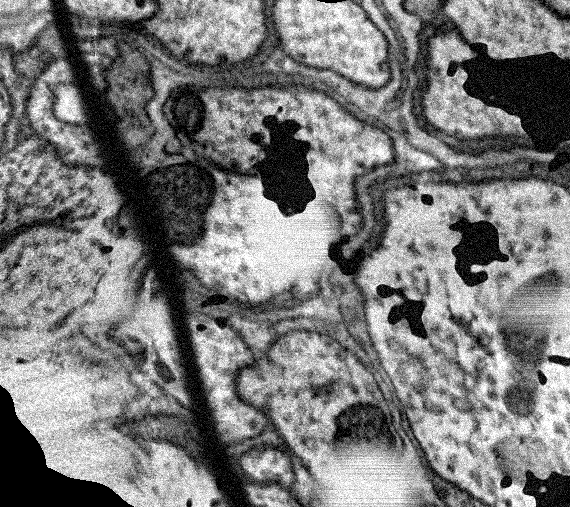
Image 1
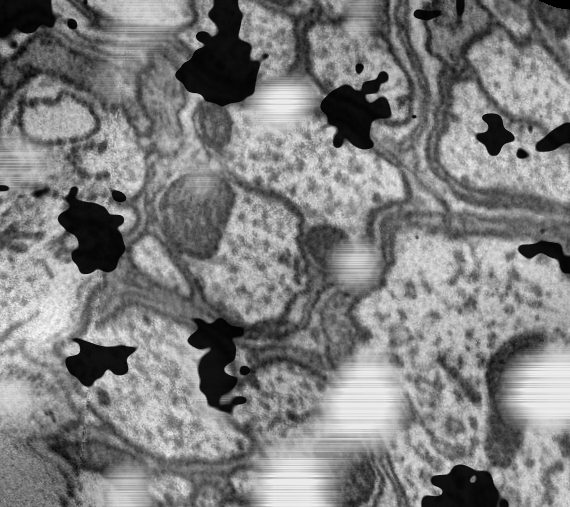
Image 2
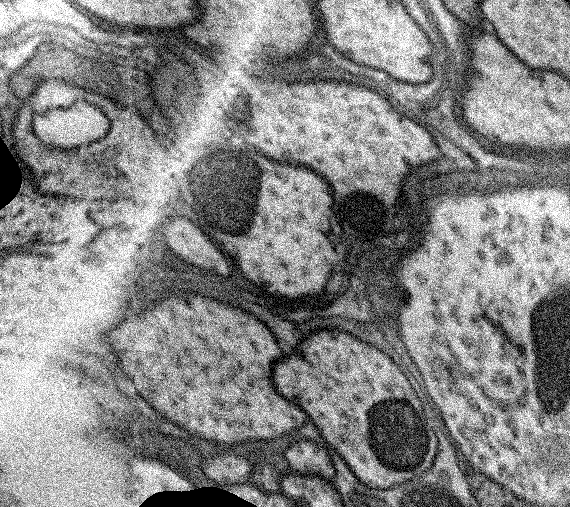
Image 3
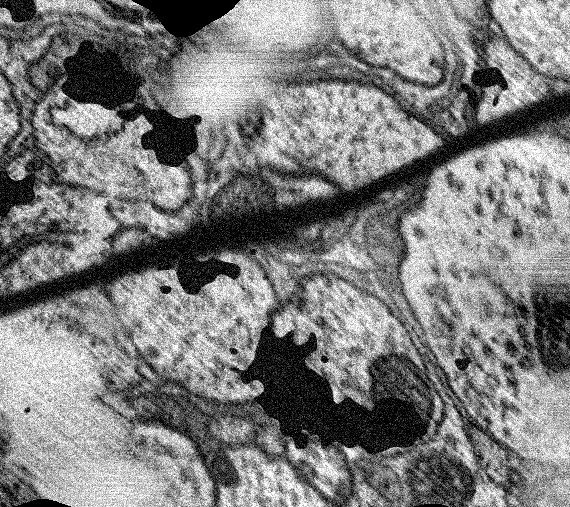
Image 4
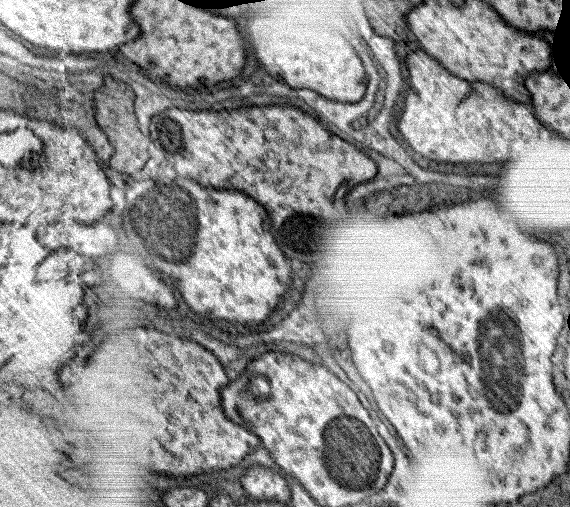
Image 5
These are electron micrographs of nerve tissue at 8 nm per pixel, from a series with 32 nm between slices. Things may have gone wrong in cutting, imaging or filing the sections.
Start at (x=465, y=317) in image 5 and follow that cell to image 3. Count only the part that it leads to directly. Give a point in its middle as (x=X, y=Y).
(x=544, y=421)

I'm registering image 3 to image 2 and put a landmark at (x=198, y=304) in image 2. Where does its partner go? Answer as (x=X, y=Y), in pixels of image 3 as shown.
(x=237, y=281)

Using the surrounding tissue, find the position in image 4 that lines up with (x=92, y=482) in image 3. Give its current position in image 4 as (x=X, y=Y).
(x=95, y=447)

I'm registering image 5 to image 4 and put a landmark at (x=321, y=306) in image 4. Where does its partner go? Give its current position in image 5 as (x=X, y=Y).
(x=270, y=381)

